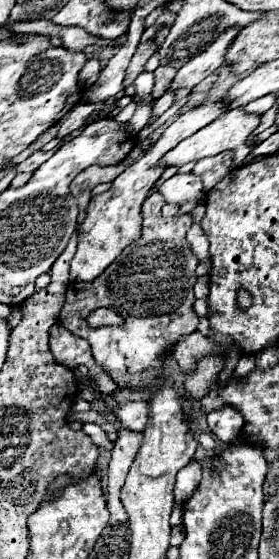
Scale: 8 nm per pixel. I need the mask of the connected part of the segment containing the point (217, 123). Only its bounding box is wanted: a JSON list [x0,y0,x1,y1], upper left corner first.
[159,108,259,168]

